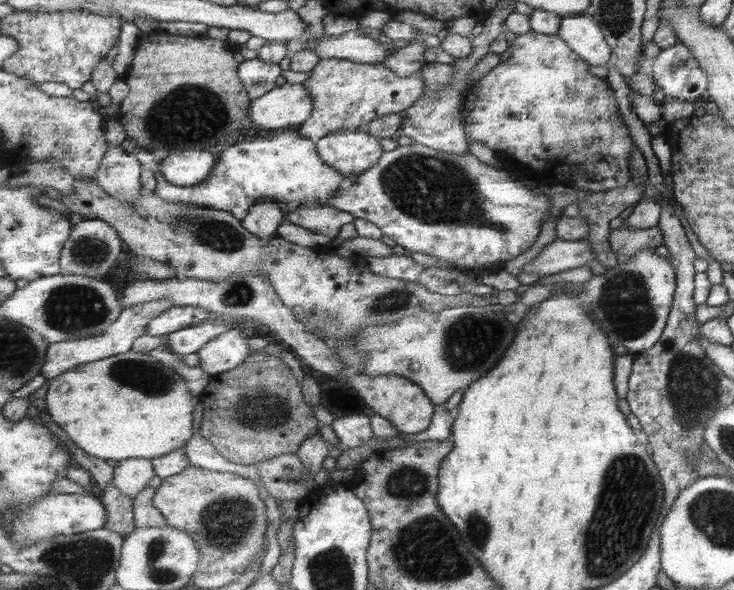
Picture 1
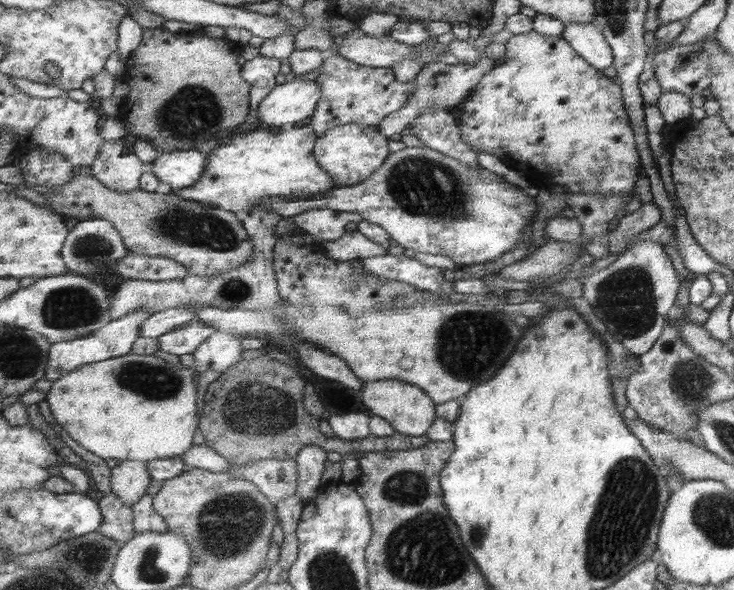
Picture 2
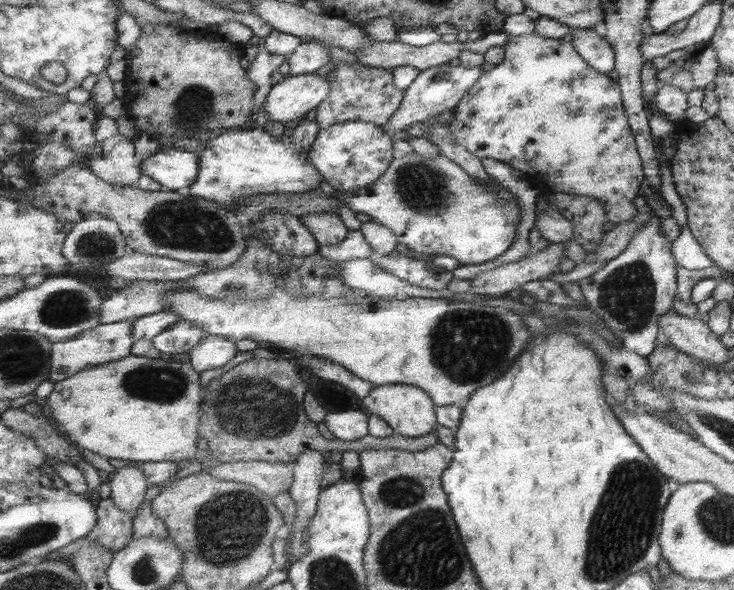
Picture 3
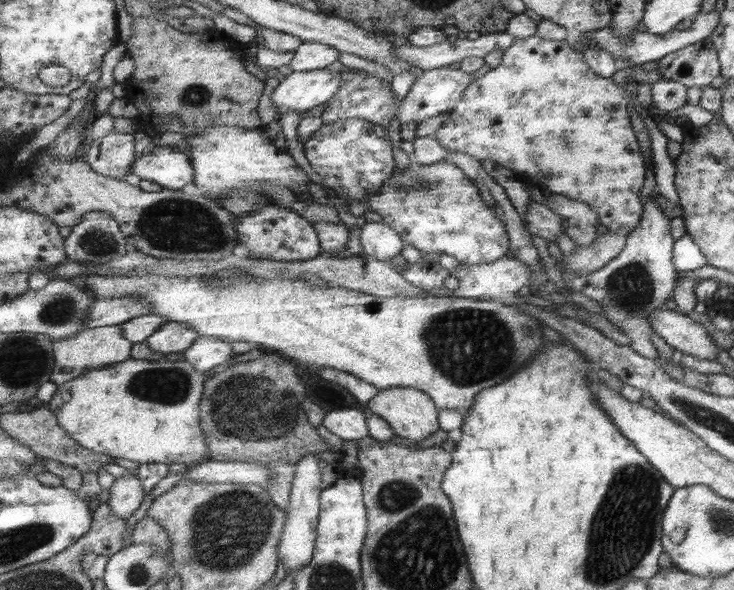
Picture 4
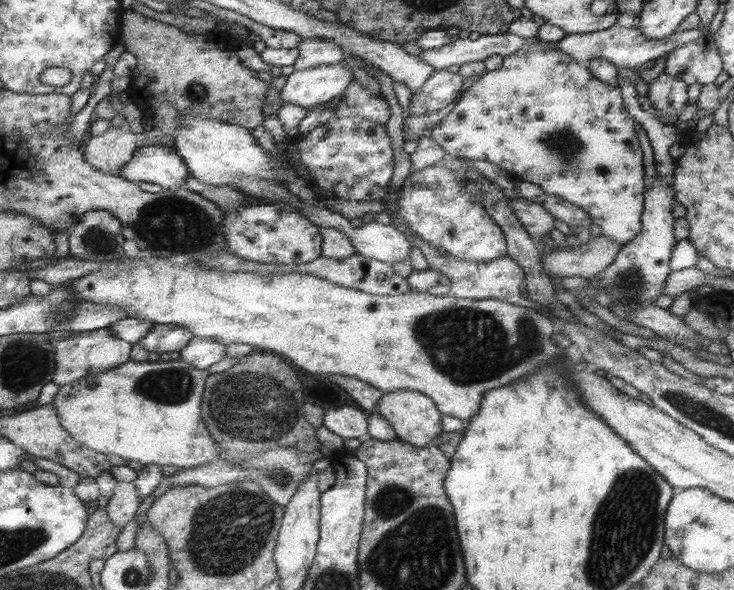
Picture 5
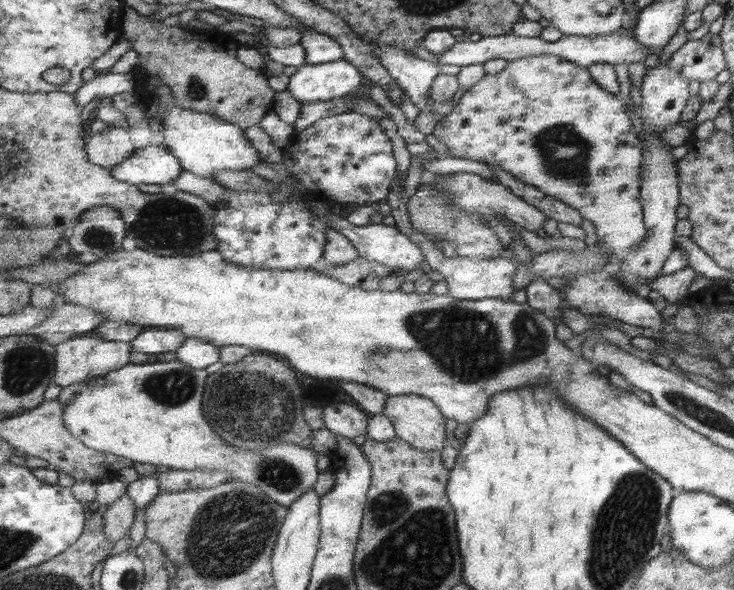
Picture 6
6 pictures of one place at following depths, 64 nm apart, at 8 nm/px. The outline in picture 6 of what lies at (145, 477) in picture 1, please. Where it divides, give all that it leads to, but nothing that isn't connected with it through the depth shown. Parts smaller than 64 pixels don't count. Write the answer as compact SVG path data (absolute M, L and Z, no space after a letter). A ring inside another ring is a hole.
M129 490L111 508L107 508L107 512L105 512L105 518L107 518L107 534L109 534L109 538L111 538L113 544L131 530L137 510L139 508L137 508L133 496L129 494Z

